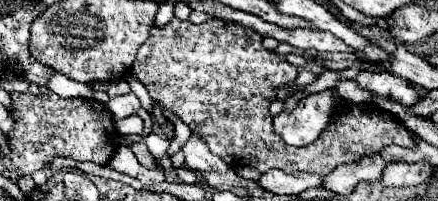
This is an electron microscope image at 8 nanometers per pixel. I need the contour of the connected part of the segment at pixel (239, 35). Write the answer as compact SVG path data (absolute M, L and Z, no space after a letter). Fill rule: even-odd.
M173 17L165 27L151 29L151 37L137 51L133 73L143 81L143 85L147 87L149 95L155 101L163 103L177 117L181 117L181 121L187 123L189 129L205 141L209 151L213 155L219 155L229 167L255 167L261 173L267 173L269 169L283 169L285 173L309 171L327 175L337 165L357 163L367 155L379 153L387 145L415 147L415 141L411 139L403 123L395 119L395 115L391 115L389 111L381 111L375 105L349 105L349 103L337 105L331 123L325 127L325 131L315 143L309 143L305 147L291 147L283 143L283 139L279 139L279 135L275 135L273 131L269 105L275 99L273 89L279 85L293 83L297 77L297 69L279 55L275 55L273 51L263 49L261 37L255 31L239 27L235 23L211 19L207 23L195 25L191 21Z

